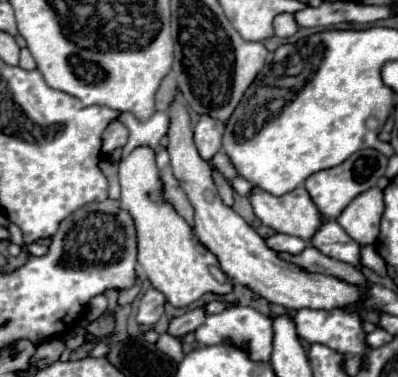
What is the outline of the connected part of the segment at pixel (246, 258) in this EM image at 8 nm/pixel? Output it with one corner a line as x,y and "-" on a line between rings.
175,100
171,104
171,124
169,124
167,138
169,138
167,152
171,156
173,174
195,208
193,230
199,242
217,256
221,270
225,270
225,274
231,280
243,284
245,288
253,290
265,300
273,304
281,304
289,310
299,310
299,308
333,310
333,308
345,308
357,304
361,300
363,292
357,286
341,282
339,278
329,278
327,274
309,274
307,270
301,270
297,264
285,262
275,250
271,250
265,244
265,240
239,214
235,214
229,206
221,202
215,182
211,178
213,168
197,154
197,148
193,144
189,114
181,100

